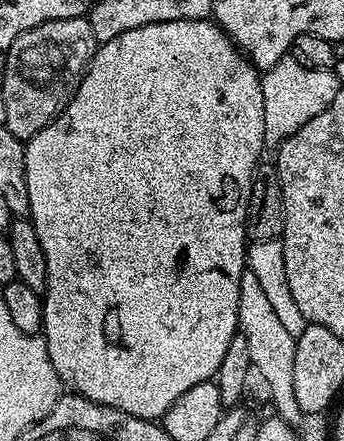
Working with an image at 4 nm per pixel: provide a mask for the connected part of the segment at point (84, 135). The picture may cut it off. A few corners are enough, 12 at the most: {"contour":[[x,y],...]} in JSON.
{"contour":[[102,42],[25,145],[70,392],[158,422],[237,335],[260,70]]}

